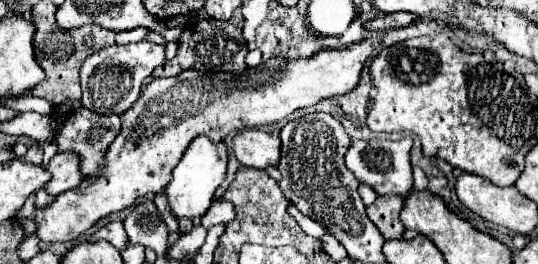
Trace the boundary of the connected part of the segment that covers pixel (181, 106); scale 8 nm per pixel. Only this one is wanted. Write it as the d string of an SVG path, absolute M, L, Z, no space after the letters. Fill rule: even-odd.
M376 36L340 50L326 48L310 58L292 58L282 68L280 58L272 58L256 68L246 68L240 76L188 68L178 76L154 78L144 86L136 104L120 116L122 130L106 150L100 172L90 176L92 182L84 178L78 188L58 194L50 206L36 210L36 236L42 242L76 240L100 218L132 206L150 192L162 192L184 150L200 134L206 134L212 142L222 142L230 132L274 124L298 108L352 92L358 86L366 60L380 46L382 36Z

